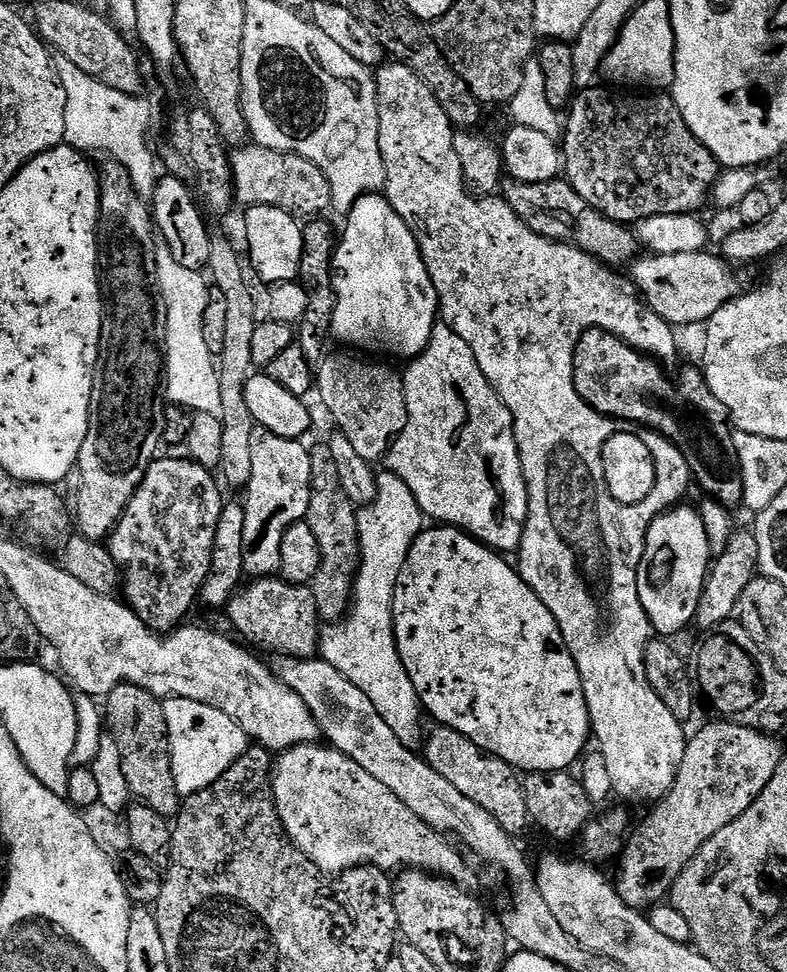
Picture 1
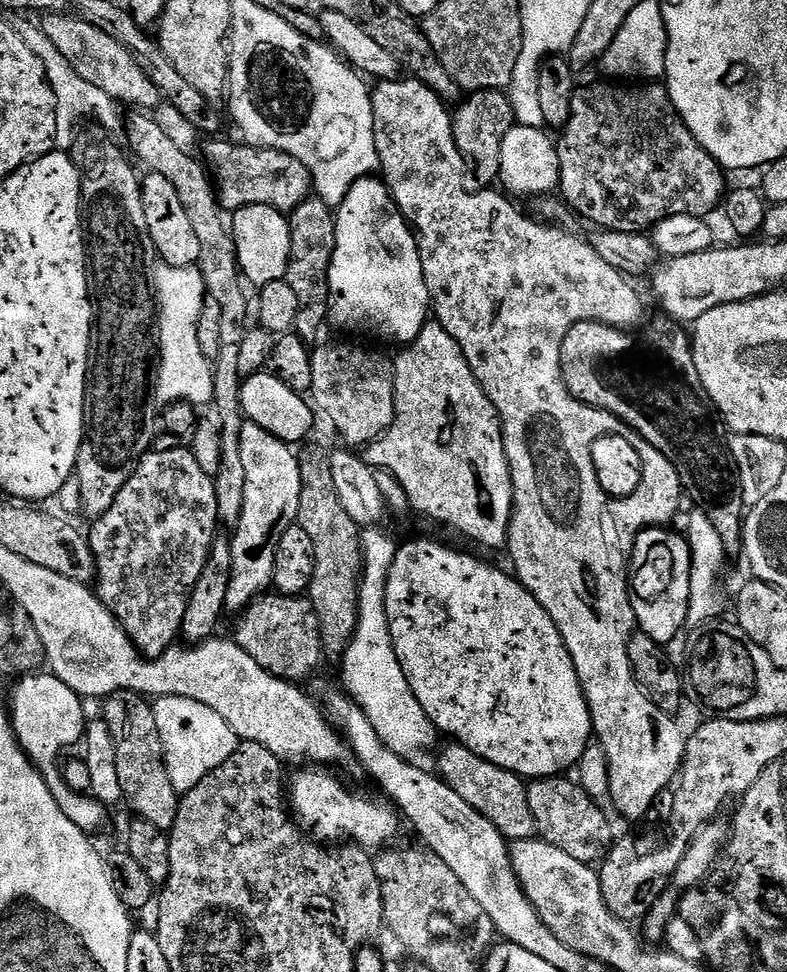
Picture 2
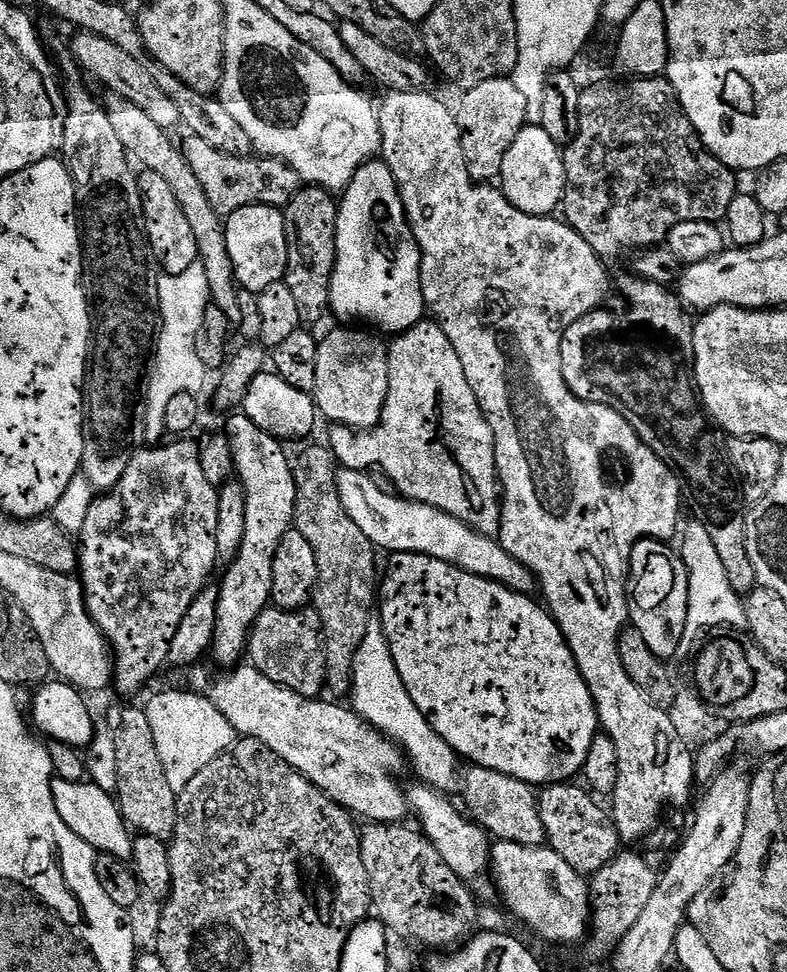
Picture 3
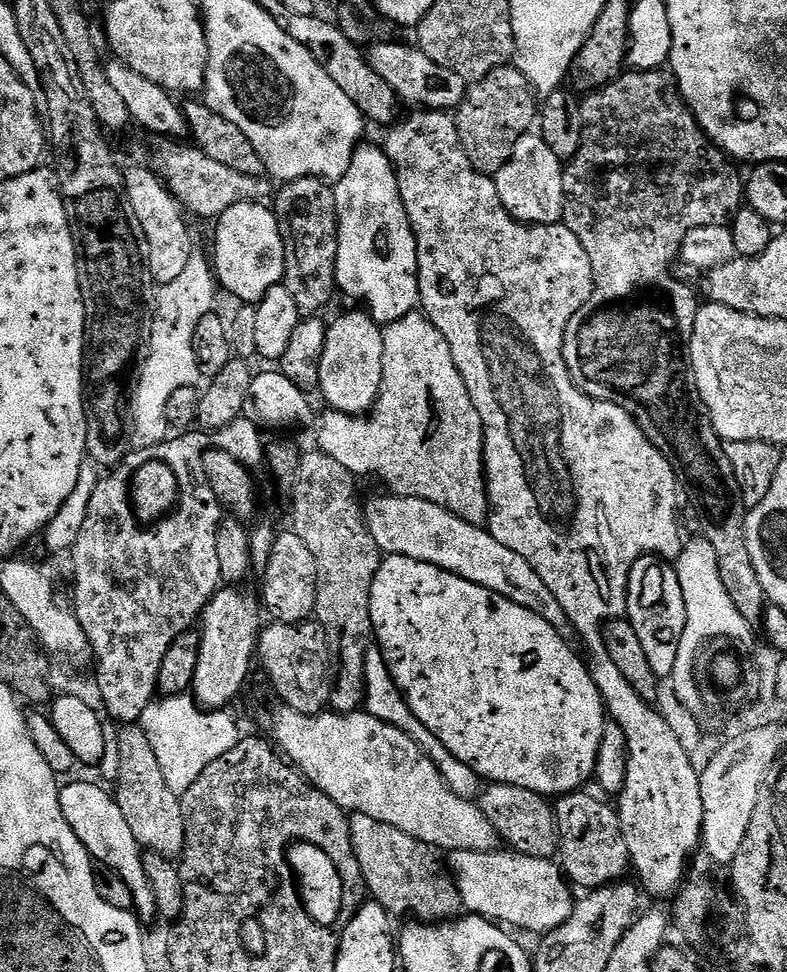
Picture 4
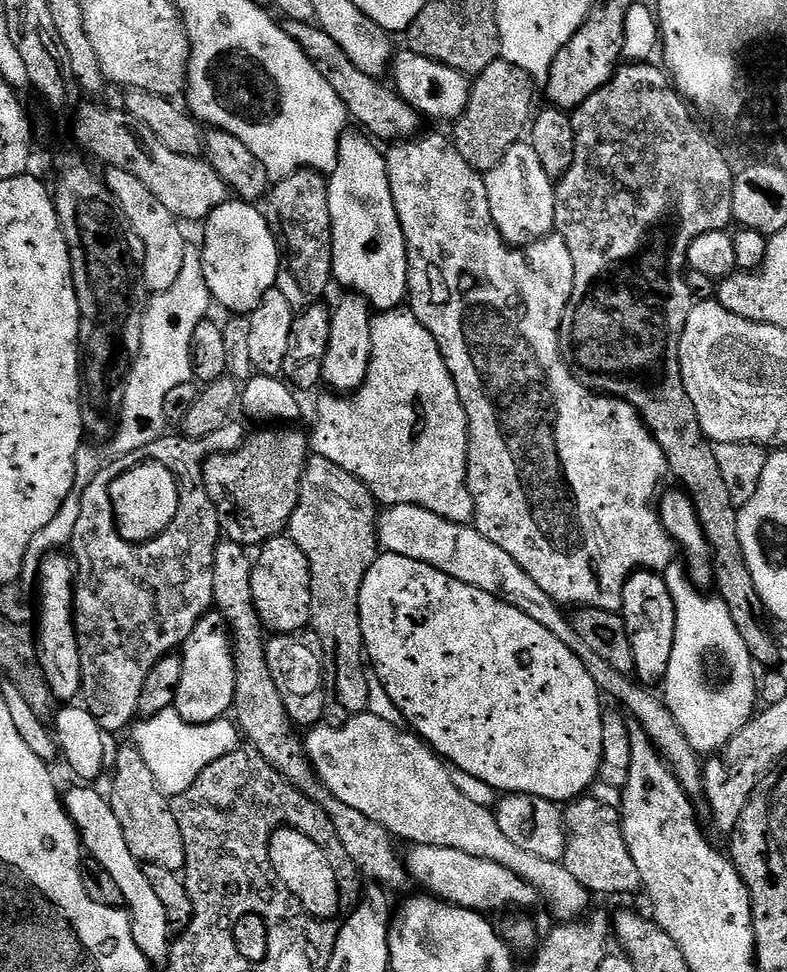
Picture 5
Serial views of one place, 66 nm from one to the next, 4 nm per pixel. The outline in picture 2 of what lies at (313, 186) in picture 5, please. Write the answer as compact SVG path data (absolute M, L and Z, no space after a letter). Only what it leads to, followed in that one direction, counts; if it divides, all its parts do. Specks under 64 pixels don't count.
M309 198L290 214L292 226L292 263L288 269L287 282L298 294L300 313L296 319L295 335L312 346L320 336L320 327L330 320L330 293L328 275L336 253L337 213L326 201Z

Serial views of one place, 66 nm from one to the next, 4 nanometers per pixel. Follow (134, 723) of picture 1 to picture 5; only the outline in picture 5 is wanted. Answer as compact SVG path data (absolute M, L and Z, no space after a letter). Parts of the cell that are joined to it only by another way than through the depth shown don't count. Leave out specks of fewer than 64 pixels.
M137 762L122 765L116 772L116 785L112 788L110 799L130 842L130 850L140 861L169 868L174 873L185 867L188 852L184 848L182 830L175 820L169 797L161 790L148 764Z

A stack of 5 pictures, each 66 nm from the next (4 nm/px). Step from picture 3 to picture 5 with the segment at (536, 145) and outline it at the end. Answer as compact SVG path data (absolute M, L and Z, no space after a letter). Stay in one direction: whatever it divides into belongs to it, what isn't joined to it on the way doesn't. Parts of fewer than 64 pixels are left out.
M529 141L515 143L502 162L484 176L484 185L490 198L492 217L509 244L523 246L553 235L557 189L552 177L543 169L542 158Z

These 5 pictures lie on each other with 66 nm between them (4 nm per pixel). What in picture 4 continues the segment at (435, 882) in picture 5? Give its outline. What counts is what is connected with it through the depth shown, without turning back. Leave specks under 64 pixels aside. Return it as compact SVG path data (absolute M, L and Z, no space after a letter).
M511 850L457 852L454 860L454 879L464 908L471 915L481 916L509 929L521 928L524 932L539 934L560 928L570 918L573 889L559 863L543 856L524 856Z

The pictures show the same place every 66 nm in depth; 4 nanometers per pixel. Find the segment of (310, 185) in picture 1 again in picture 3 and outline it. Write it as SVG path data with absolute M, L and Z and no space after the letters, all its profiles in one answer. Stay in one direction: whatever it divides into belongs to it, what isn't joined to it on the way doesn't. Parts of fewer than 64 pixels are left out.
M191 134L185 137L184 144L182 140L182 151L186 162L190 162L190 170L194 170L194 178L198 178L206 198L210 198L210 206L214 206L214 210L222 218L255 204L283 209L284 205L290 202L290 198L294 198L294 194L300 192L301 178L286 162L261 158L256 154L251 156L226 154L214 150L214 146L202 142L202 138Z

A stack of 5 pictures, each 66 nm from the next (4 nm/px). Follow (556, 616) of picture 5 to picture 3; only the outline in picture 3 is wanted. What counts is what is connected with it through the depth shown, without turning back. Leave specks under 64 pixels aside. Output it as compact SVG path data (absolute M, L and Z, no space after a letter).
M343 466L337 467L336 470L336 485L342 498L342 506L346 514L350 514L354 526L358 526L362 534L366 534L373 548L377 550L385 548L388 554L413 552L438 558L475 576L505 584L515 592L532 594L537 591L536 575L522 562L518 562L518 558L509 554L501 546L499 539L475 532L470 526L466 526L466 522L434 506L406 500L391 491L383 492L368 476L371 475L367 471L359 472Z

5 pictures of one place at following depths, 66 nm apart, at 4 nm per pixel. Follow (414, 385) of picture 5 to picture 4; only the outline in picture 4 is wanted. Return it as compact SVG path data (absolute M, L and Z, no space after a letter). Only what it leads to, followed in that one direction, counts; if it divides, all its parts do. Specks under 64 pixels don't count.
M423 311L411 312L406 318L387 325L383 329L384 334L384 361L382 362L382 386L380 396L372 411L363 416L347 416L344 412L325 411L324 421L320 424L319 451L325 452L334 462L342 462L346 470L350 470L357 478L363 476L377 476L382 483L388 484L387 491L393 496L405 496L406 498L422 498L426 502L434 502L446 510L450 510L458 518L462 518L471 524L483 525L489 514L488 484L484 481L484 427L482 418L478 418L478 410L474 410L474 402L466 390L466 382L462 382L462 374L458 374L458 366L454 366L454 358L450 354L450 346L446 338L428 321Z

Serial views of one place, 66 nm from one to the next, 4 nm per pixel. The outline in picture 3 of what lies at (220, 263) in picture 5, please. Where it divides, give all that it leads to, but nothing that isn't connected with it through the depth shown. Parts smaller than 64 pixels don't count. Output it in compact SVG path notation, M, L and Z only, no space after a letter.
M265 204L246 206L226 217L224 233L237 285L245 293L259 294L283 281L284 273L288 271L288 243L281 209Z

